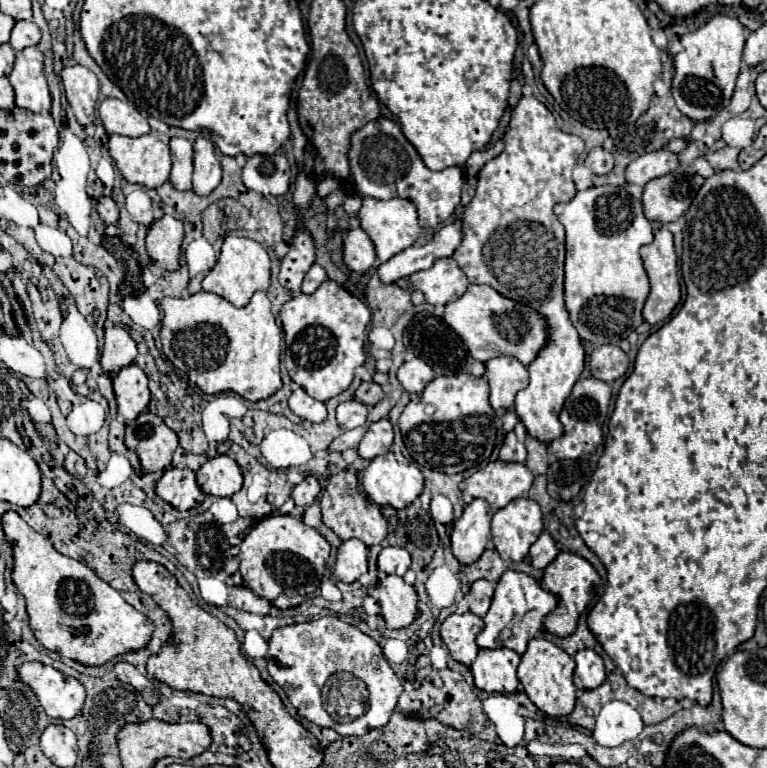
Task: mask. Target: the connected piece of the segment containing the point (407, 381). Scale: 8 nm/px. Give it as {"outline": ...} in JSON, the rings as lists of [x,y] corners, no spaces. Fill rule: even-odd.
{"outline":[[[410,359],[400,365],[398,369],[398,381],[410,395],[418,395],[424,391],[424,387],[434,379],[434,371],[428,363],[422,359]]]}

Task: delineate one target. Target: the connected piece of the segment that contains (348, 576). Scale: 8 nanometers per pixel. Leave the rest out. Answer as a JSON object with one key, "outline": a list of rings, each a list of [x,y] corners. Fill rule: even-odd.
{"outline":[[[360,539],[342,541],[334,565],[334,575],[342,583],[354,583],[368,571],[368,547]]]}

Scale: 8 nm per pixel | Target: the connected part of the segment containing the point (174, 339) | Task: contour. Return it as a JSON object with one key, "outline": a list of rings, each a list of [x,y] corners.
{"outline":[[[256,291],[248,305],[234,307],[214,293],[194,293],[186,299],[162,299],[162,355],[184,373],[202,393],[238,393],[248,401],[268,399],[282,387],[282,333],[264,291]]]}

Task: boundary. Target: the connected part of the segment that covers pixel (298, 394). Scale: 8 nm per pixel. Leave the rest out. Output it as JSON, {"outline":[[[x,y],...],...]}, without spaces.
{"outline":[[[296,389],[290,395],[288,405],[290,405],[292,413],[298,415],[300,419],[306,419],[312,423],[322,423],[326,419],[326,405],[322,401],[312,399],[304,389]]]}

